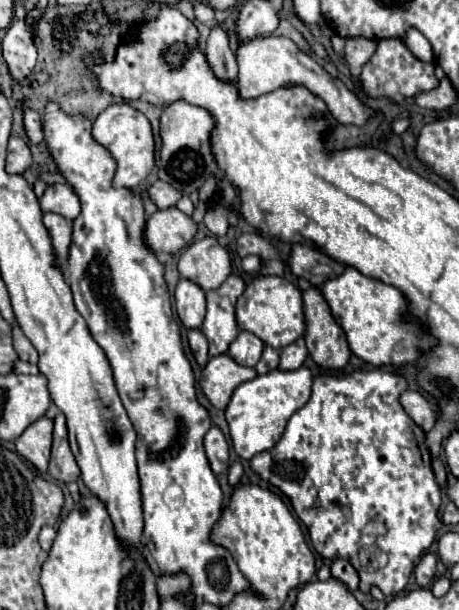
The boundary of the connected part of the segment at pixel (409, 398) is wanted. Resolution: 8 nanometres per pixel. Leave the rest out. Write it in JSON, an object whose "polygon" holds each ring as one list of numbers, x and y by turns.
{"polygon":[[405,391,401,397,399,397,405,413,423,429,423,431,429,431,435,423,435,413,429,405,429,401,417,393,417,391]]}

